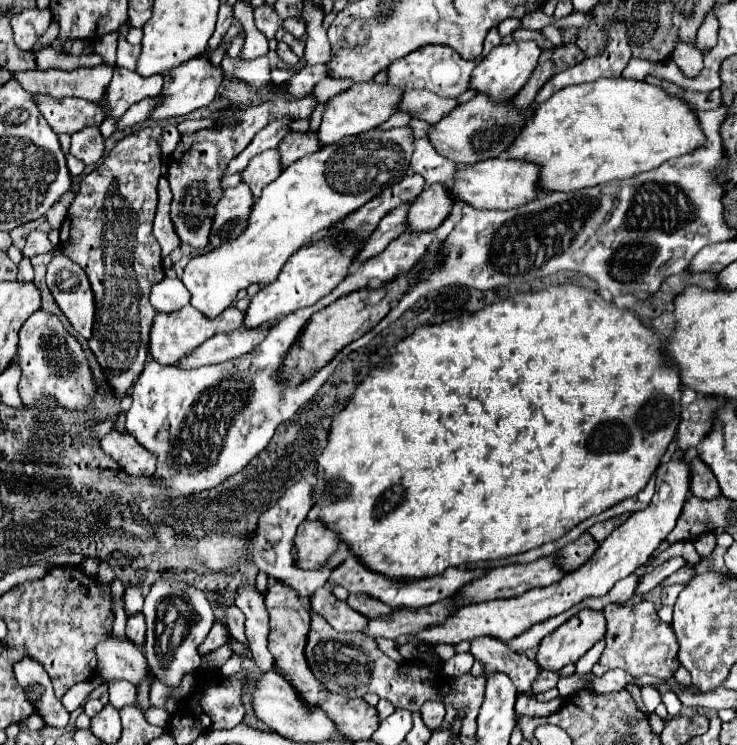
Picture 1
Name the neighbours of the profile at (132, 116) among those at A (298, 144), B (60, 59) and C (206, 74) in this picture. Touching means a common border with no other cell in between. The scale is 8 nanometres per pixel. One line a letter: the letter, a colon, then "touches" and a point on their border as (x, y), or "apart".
A: apart
B: apart
C: touches (157, 106)

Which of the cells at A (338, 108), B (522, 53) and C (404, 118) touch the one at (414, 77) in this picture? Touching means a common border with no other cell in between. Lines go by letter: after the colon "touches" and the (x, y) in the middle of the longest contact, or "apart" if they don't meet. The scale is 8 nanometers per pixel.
A: touches (396, 85)
B: touches (471, 72)
C: apart

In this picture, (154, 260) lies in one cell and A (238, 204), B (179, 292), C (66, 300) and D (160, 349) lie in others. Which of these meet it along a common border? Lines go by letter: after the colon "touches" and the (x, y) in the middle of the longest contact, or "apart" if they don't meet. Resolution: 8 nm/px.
A: apart
B: touches (149, 295)
C: touches (89, 284)
D: touches (149, 335)

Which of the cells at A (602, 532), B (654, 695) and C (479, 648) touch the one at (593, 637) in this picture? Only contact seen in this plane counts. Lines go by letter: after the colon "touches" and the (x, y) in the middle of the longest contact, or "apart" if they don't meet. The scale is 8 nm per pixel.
A: apart
B: apart
C: touches (538, 663)

